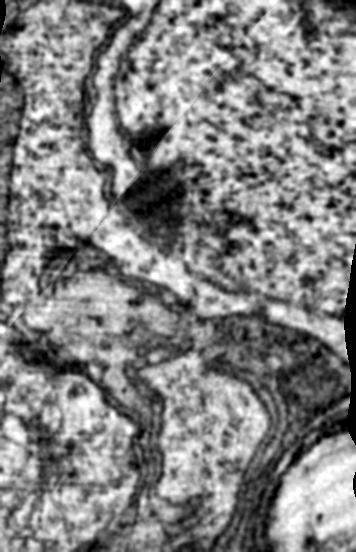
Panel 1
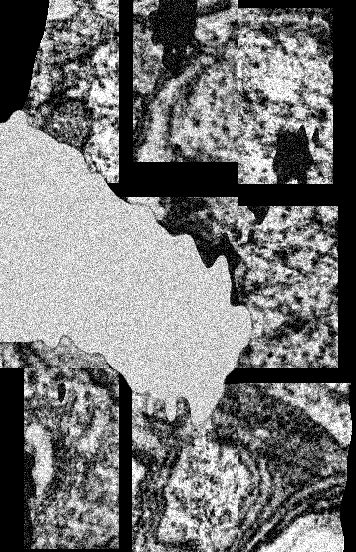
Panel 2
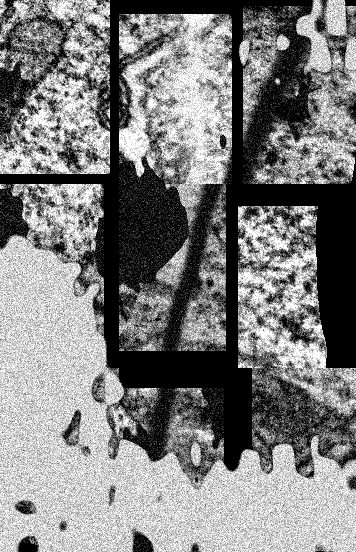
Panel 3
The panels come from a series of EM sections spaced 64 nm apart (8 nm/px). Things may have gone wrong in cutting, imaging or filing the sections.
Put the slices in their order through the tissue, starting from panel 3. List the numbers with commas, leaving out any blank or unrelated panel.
3, 2, 1

